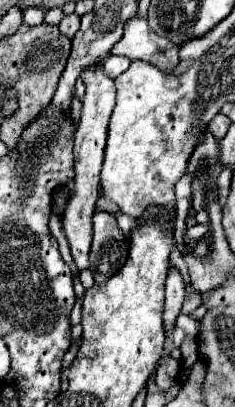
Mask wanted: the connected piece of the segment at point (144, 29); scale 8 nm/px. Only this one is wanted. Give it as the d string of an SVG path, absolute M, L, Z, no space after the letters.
M140 17L128 21L124 37L112 47L112 55L156 63L162 73L172 73L178 67L178 47L168 39L160 39L160 35L152 35L152 31L148 31L148 21Z

